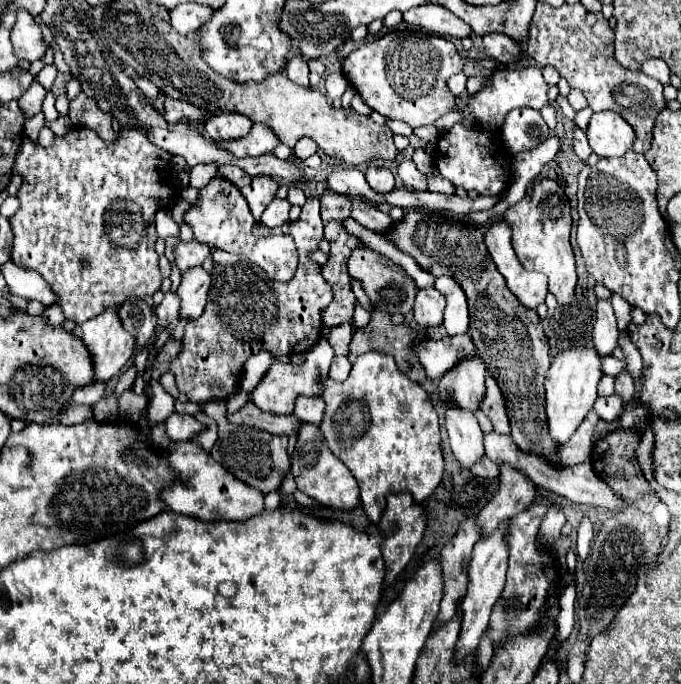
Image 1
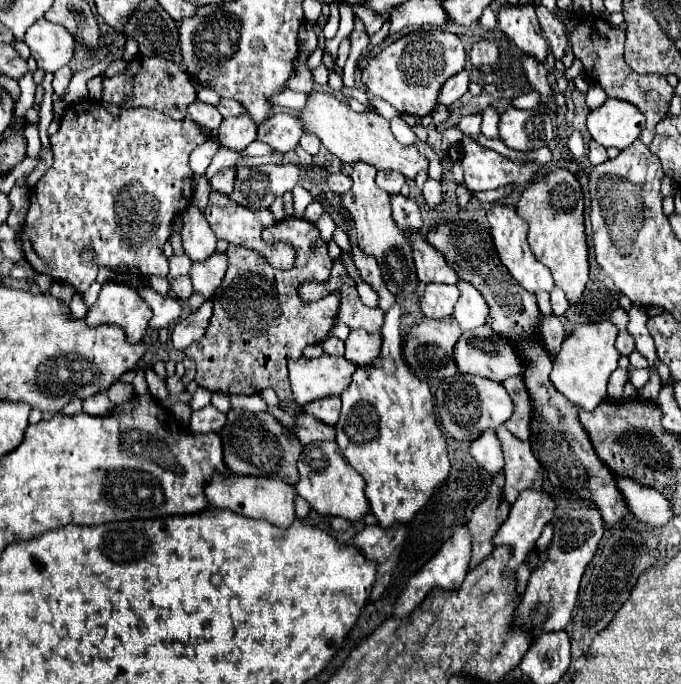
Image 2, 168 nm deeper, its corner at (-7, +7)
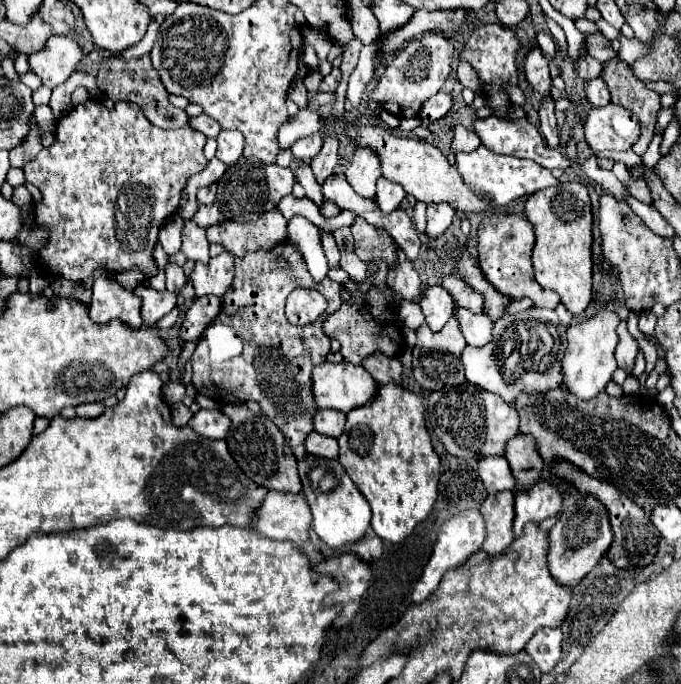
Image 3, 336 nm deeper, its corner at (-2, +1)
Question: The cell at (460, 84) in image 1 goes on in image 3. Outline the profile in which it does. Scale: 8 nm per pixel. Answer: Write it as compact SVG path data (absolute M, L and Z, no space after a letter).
M437 93L437 95L431 97L427 103L423 103L423 109L419 111L419 119L437 121L437 119L445 117L449 109L451 109L451 95L447 95L447 93Z

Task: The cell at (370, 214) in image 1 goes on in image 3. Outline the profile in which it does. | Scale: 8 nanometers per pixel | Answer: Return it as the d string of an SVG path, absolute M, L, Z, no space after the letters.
M445 275L441 283L453 295L459 307L469 309L471 313L483 313L483 297L475 289L469 289L469 285L463 283L459 275Z

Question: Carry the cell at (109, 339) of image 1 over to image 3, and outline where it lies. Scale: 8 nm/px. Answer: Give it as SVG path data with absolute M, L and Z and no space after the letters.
M97 277L93 283L93 299L89 305L89 317L95 323L107 323L119 319L133 329L141 327L141 301L139 297L119 285L115 279Z

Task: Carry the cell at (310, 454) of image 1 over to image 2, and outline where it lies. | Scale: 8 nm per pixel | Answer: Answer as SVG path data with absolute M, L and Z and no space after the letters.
M314 441L306 445L298 459L298 471L300 481L294 485L296 493L304 497L310 503L310 507L318 513L358 521L370 511L368 499L364 495L364 479L354 467L350 467L344 455L340 455L336 441Z

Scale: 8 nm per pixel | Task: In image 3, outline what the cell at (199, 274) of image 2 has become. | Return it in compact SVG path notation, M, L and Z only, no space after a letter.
M227 251L213 257L207 265L197 263L191 275L197 297L203 297L203 295L223 297L223 293L227 293L233 281L233 263L235 263L235 255Z

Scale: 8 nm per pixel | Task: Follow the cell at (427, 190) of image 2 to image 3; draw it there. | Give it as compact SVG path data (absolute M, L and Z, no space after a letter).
M447 203L427 205L427 235L441 237L453 221L455 211Z

